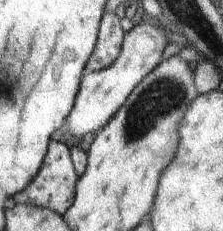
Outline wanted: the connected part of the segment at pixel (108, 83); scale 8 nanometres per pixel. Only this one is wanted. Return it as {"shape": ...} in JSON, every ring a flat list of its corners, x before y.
{"shape":[[141,23,134,26,129,33,125,33,123,45,115,63,111,63,111,67,103,71,87,73,81,79,78,97,73,110,66,118,64,130,69,131,73,137,79,135,82,138,87,133,97,133,103,129,119,111,127,97,130,97,131,91,135,91,135,87,138,87,139,83,162,61,163,50,168,46,166,32,168,31,164,25,157,27,153,23]]}

